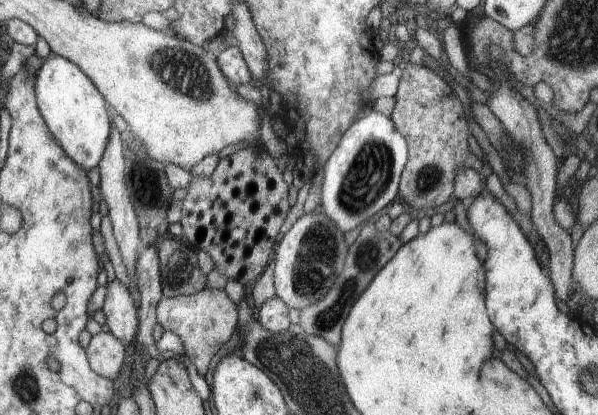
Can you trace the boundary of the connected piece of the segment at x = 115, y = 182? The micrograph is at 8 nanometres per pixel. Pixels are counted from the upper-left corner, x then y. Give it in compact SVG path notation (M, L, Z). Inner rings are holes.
M115 127L110 128L110 133L107 139L107 144L105 145L105 150L101 154L101 158L97 164L100 172L100 183L98 188L101 191L101 195L106 202L106 207L108 208L108 217L112 224L112 233L117 243L123 264L129 273L132 282L130 286L127 287L132 299L134 300L136 307L138 308L138 288L136 287L136 276L134 273L134 264L136 261L136 256L138 255L138 244L140 241L138 235L138 220L128 197L128 191L125 188L124 182L124 155L125 150L121 148L121 140L119 139L119 131Z

